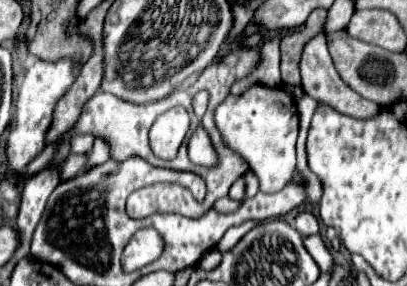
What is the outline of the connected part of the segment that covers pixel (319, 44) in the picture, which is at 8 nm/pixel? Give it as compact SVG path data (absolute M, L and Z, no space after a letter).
M323 33L317 35L317 37L313 37L313 39L309 39L309 41L305 43L299 65L304 65L304 67L300 67L303 90L315 100L325 101L325 103L329 103L331 107L335 107L337 111L341 111L341 113L345 113L345 115L357 119L372 117L381 108L376 103L361 97L351 89L349 85L345 85L345 81L341 81L341 77L339 77L333 64L329 49L327 49L327 39L325 39Z

